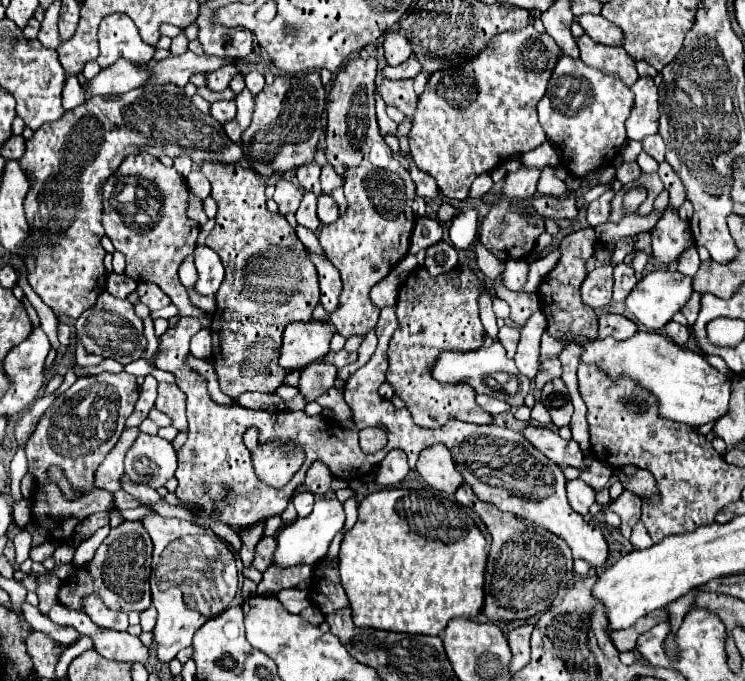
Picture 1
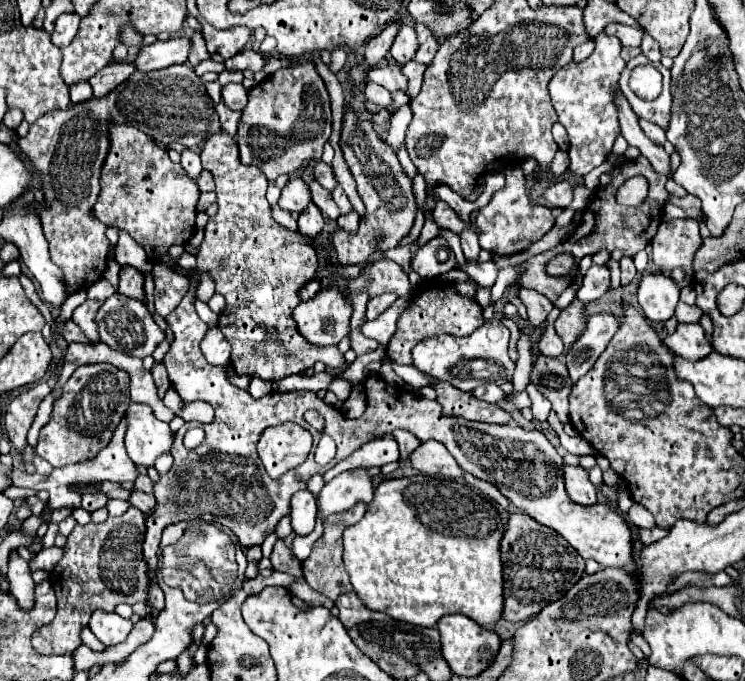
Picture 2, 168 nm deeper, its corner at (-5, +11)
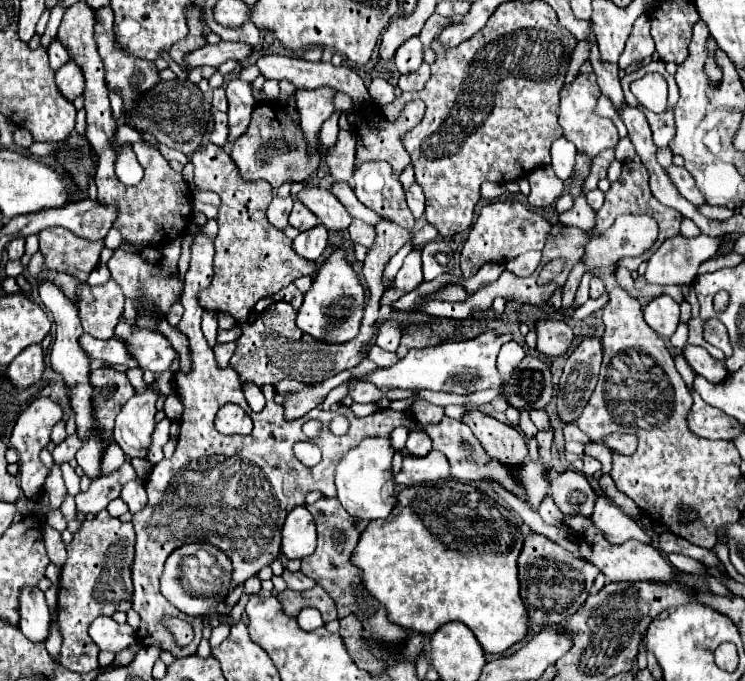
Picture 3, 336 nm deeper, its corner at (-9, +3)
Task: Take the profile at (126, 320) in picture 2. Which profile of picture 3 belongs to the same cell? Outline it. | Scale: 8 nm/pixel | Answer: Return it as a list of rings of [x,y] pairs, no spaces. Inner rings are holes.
[[[120,321],[116,327],[116,337],[126,341],[126,347],[142,369],[150,369],[156,375],[170,369],[172,361],[178,357],[168,339],[156,331],[136,329],[136,325],[130,327]]]

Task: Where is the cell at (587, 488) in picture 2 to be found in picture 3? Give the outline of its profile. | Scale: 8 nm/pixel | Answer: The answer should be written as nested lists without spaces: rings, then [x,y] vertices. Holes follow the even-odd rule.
[[[564,471],[550,481],[550,495],[564,515],[590,517],[594,509],[594,489],[588,479],[576,471]]]

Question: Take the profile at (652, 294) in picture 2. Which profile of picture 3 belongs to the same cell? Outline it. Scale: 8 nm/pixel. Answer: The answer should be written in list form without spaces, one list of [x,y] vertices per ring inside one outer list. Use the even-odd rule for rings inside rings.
[[[660,295],[644,307],[644,319],[660,337],[668,339],[680,323],[680,305],[672,297]]]

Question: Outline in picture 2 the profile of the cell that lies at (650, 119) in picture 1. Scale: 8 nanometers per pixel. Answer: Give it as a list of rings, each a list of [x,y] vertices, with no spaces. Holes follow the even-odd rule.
[[[638,55],[638,57],[630,59],[630,61],[626,63],[626,69],[622,71],[620,89],[622,89],[624,97],[628,99],[632,111],[634,111],[640,119],[646,119],[646,121],[656,123],[656,125],[660,125],[660,127],[666,129],[666,125],[668,125],[668,121],[670,121],[670,103],[672,103],[672,95],[670,95],[670,71],[668,71],[662,63],[650,63],[650,65],[654,65],[654,67],[664,75],[662,93],[660,93],[660,97],[656,97],[654,101],[644,101],[644,99],[636,97],[634,91],[630,89],[630,85],[628,85],[628,79],[630,79],[632,69],[638,67],[638,65],[648,65],[648,63],[650,63],[650,61],[648,61],[644,55]]]

